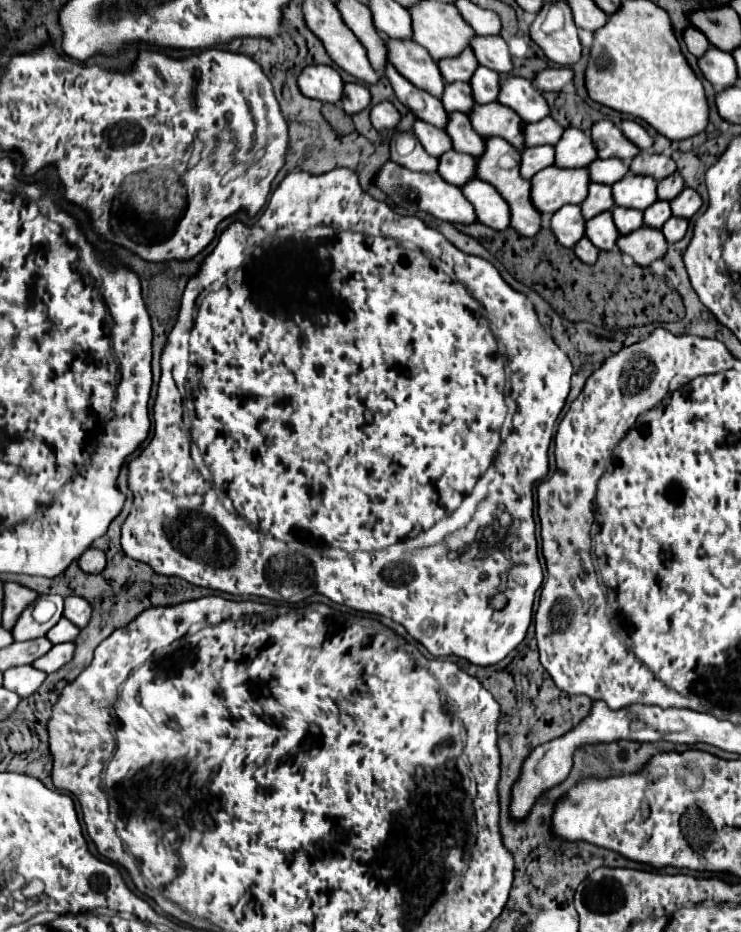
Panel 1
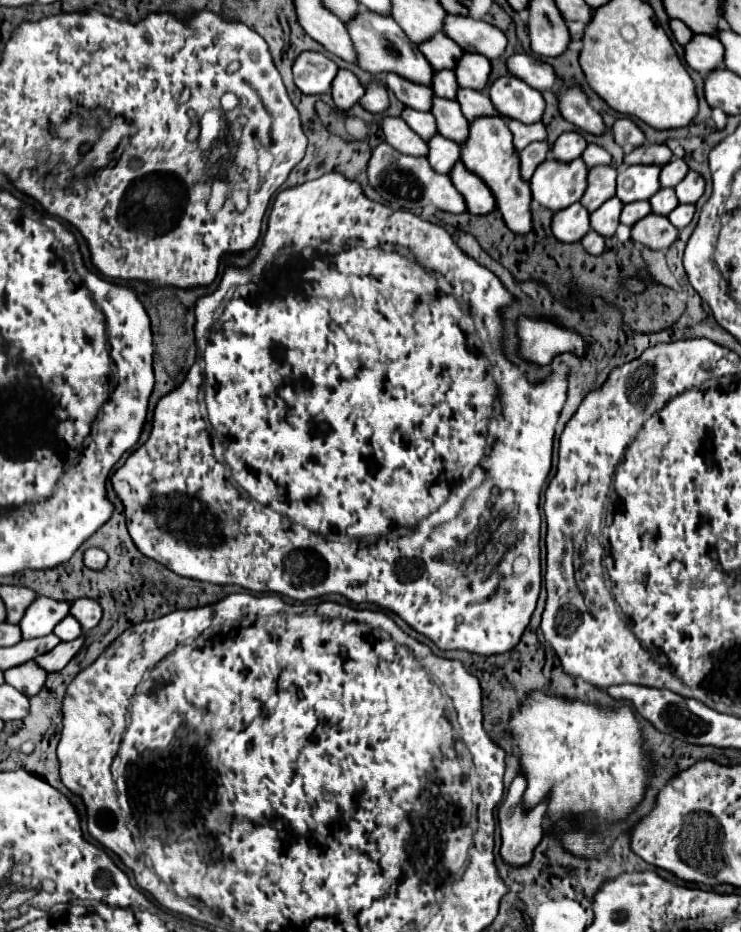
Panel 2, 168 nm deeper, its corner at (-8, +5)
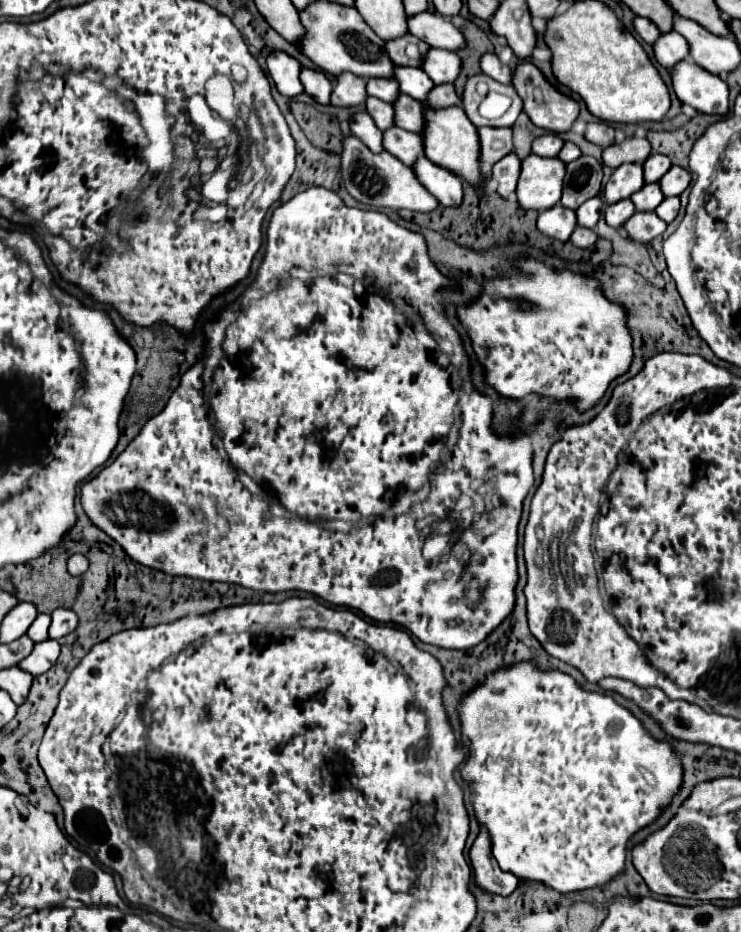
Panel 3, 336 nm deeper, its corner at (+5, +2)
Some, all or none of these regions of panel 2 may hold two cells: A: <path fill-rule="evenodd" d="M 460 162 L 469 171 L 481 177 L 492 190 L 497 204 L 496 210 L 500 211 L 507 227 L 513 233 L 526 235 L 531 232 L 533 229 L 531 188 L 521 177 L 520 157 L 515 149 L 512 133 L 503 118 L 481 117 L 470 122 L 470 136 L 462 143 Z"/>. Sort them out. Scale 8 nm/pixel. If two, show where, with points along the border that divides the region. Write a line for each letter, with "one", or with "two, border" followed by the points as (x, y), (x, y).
A: one

